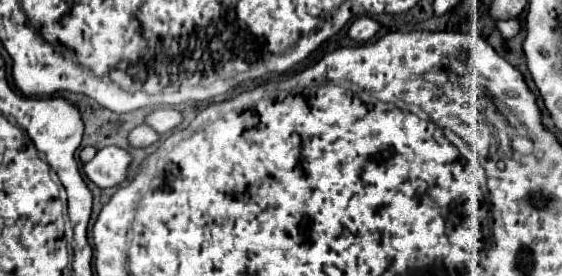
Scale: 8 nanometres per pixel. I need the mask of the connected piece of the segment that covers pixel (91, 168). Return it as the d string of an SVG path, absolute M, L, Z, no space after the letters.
M106 146L98 150L98 154L84 164L86 176L100 188L120 186L128 180L128 168L132 164L132 154L118 146Z

